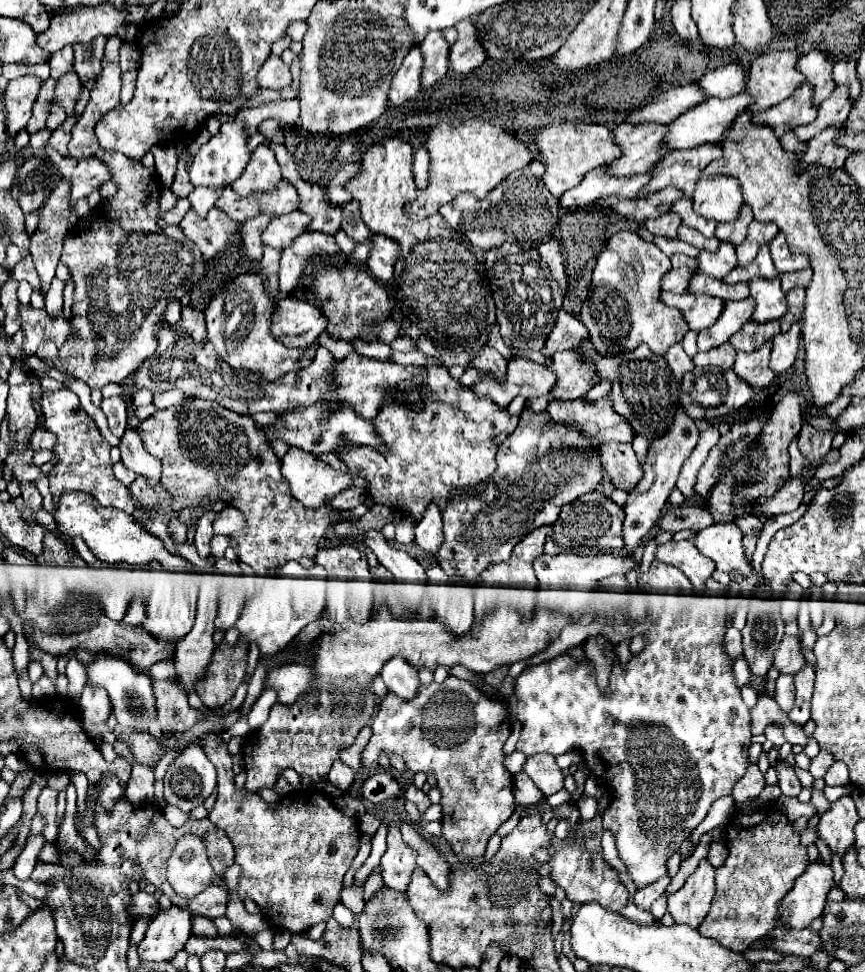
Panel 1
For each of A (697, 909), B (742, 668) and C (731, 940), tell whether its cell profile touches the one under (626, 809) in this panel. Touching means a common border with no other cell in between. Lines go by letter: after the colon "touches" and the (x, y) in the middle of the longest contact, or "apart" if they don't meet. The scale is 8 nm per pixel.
A: apart
B: touches (734, 678)
C: touches (740, 778)

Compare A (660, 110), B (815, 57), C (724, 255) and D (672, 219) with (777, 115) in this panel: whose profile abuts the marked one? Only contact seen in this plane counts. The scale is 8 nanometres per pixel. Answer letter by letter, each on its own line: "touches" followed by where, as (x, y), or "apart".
A: apart
B: touches (811, 93)
C: apart
D: apart

